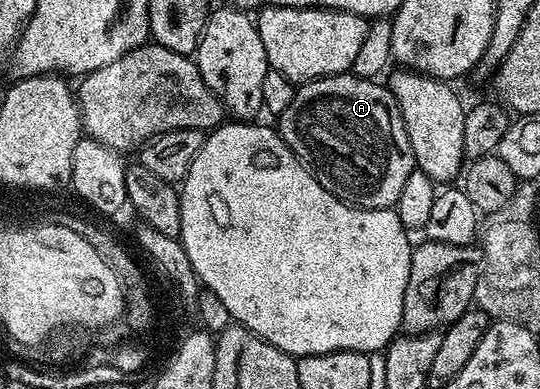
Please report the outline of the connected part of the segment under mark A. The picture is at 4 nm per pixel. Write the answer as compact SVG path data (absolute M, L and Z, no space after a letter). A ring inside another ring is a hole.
M344 74L342 76L320 76L318 80L308 80L307 83L298 85L293 102L289 102L289 106L277 118L277 131L283 137L283 141L291 147L295 157L311 171L313 178L317 178L317 182L321 182L321 186L325 186L325 190L329 190L329 194L357 208L394 208L401 194L401 186L405 186L405 178L409 178L409 174L416 171L415 159L411 153L409 138L401 118L401 110L393 98L390 87L383 85L382 88L374 79Z

